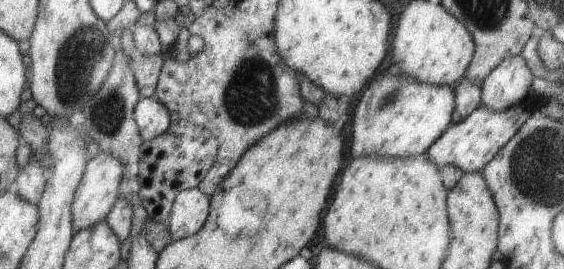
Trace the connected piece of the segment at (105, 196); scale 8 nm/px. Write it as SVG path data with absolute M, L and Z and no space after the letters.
M101 152L94 159L90 159L72 204L74 232L89 228L108 217L109 211L120 197L120 186L123 179L124 166L111 153Z

